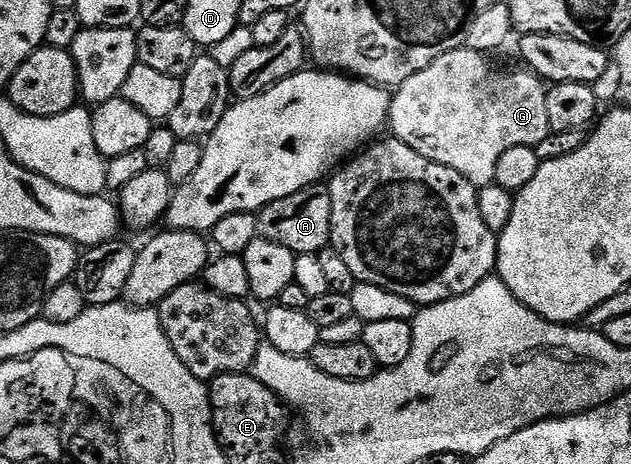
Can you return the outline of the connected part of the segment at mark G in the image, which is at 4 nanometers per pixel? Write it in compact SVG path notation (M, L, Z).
M467 45L460 47L456 51L446 53L442 57L438 57L438 61L426 65L426 69L414 73L414 77L410 77L400 87L395 88L394 94L392 95L392 108L388 114L390 131L392 127L391 134L395 136L395 138L401 139L406 145L410 145L410 149L422 153L422 157L426 157L438 165L446 165L446 169L454 169L454 173L462 173L462 177L466 177L466 181L473 183L477 189L488 187L492 183L495 183L494 169L498 169L498 161L502 158L502 153L506 153L515 147L536 148L537 145L550 134L548 122L546 121L545 84L527 69L519 69L520 71L499 71L498 68L491 67L484 59L487 58L485 58L481 52L471 51Z

